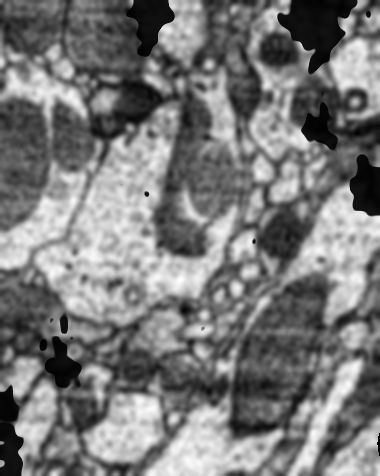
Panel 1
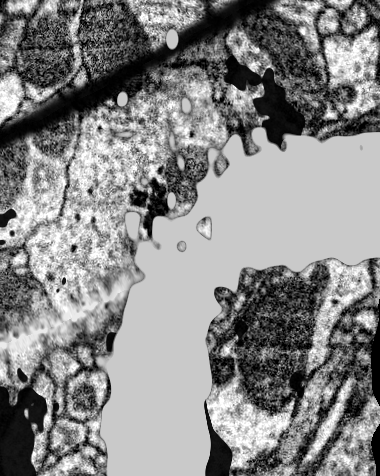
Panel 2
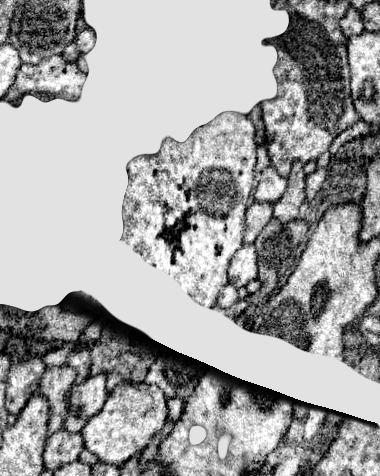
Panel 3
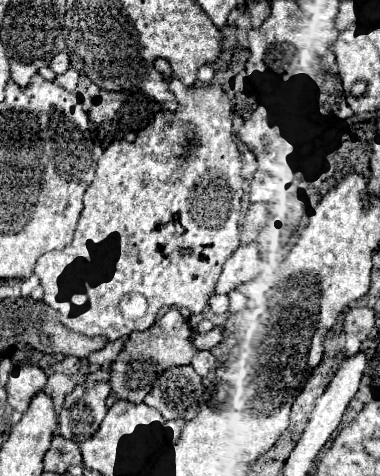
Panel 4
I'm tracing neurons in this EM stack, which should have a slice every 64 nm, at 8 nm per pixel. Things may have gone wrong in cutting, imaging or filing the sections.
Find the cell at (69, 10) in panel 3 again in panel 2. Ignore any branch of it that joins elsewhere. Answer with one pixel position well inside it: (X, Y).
(53, 56)

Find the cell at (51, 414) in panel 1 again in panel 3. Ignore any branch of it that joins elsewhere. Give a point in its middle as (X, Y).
(18, 466)

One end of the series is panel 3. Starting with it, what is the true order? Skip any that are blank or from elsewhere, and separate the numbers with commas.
3, 2, 4, 1

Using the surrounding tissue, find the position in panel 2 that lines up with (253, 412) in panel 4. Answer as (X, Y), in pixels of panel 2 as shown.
(257, 415)

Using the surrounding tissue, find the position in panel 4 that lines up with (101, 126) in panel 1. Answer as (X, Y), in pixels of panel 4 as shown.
(99, 137)

